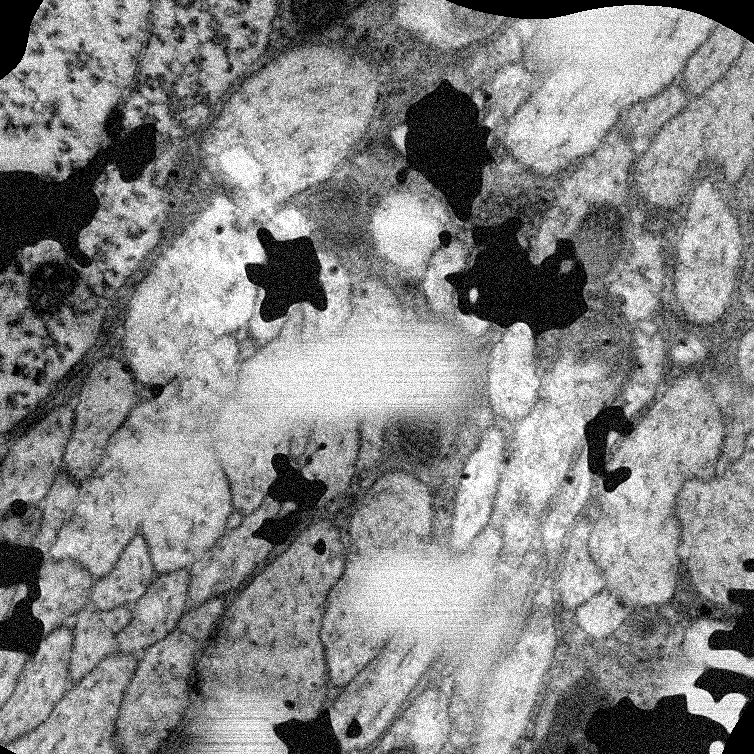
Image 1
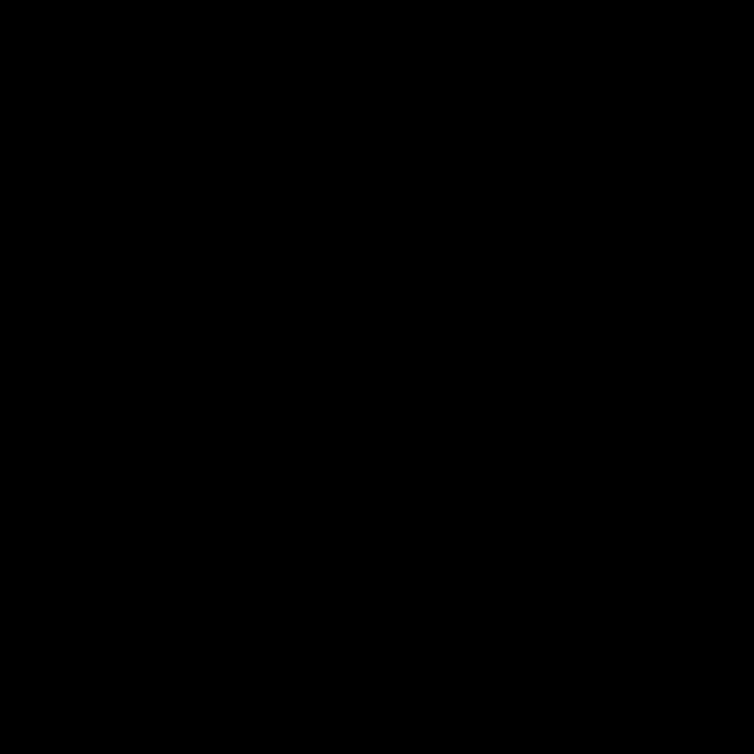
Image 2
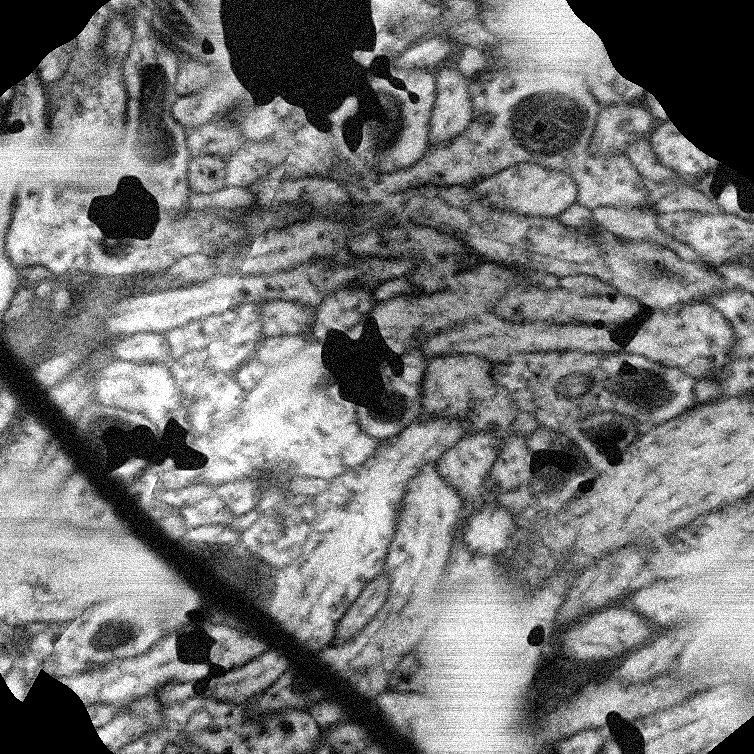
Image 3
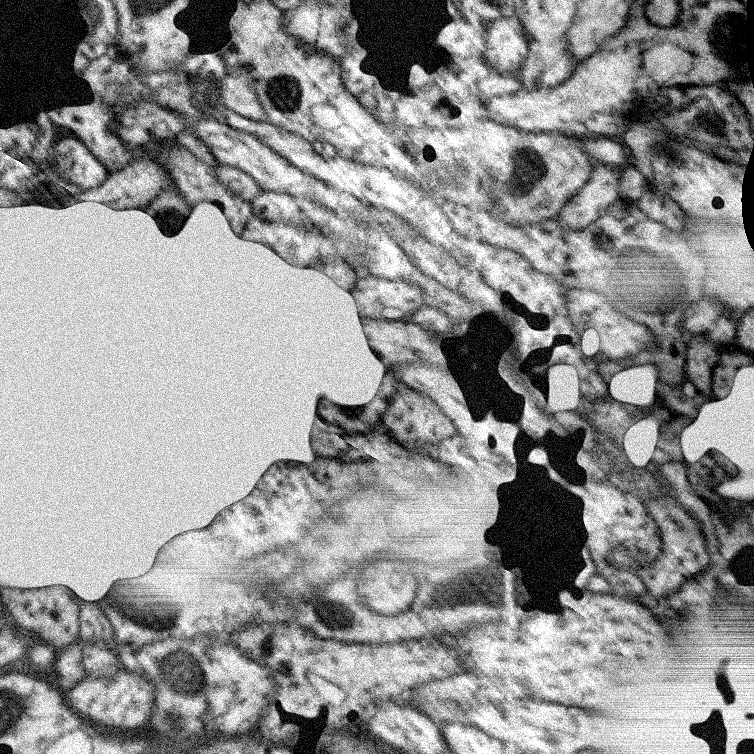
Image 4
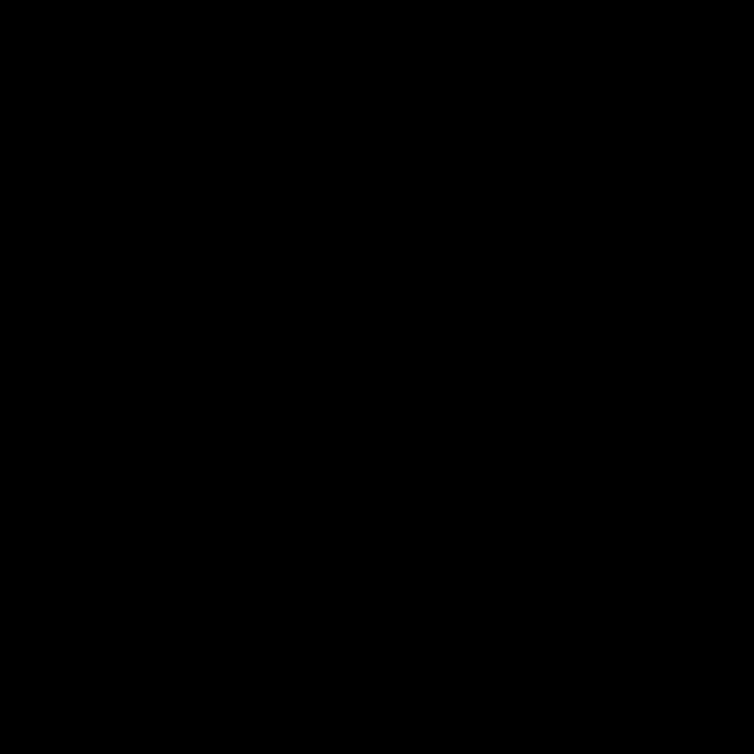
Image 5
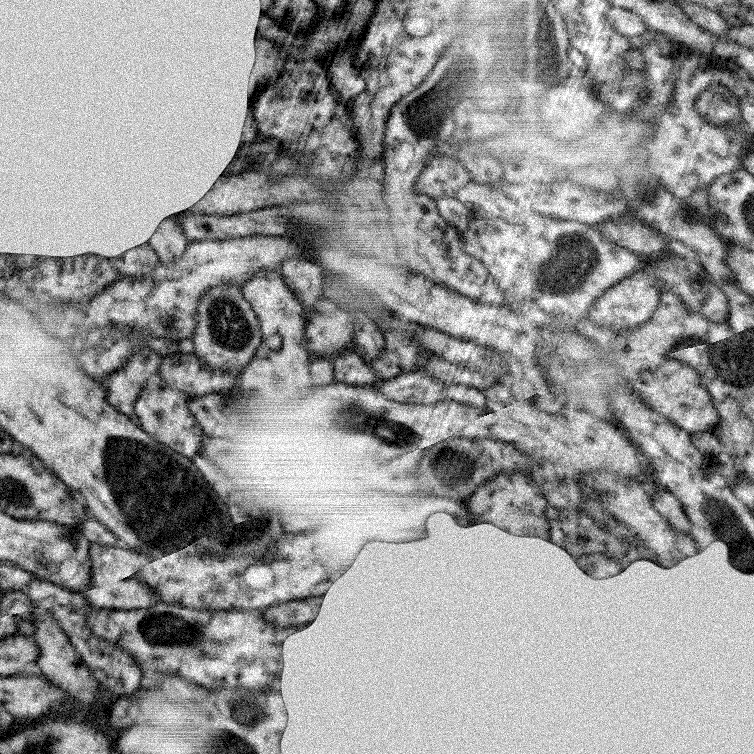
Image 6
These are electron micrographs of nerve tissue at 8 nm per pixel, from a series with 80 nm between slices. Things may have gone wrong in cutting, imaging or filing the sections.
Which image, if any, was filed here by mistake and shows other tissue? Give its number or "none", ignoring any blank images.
1

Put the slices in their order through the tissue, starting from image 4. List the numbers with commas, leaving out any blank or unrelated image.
4, 3, 6

